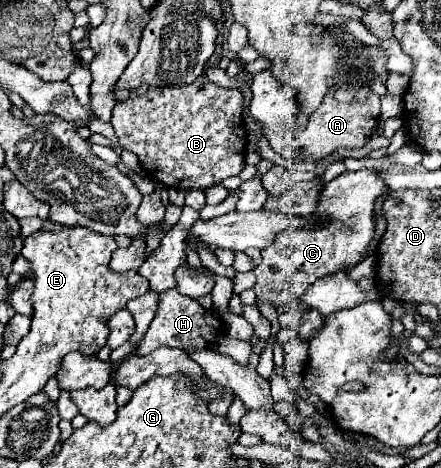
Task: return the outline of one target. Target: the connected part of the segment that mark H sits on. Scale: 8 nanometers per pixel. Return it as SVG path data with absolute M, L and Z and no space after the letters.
M175 288L159 296L159 310L157 316L153 318L147 334L141 340L141 346L137 348L137 354L149 354L157 350L159 346L169 346L169 348L207 348L213 344L217 336L221 336L223 324L217 318L217 314L211 310L207 312L203 306L199 306L195 300L189 300L187 296L181 296Z

